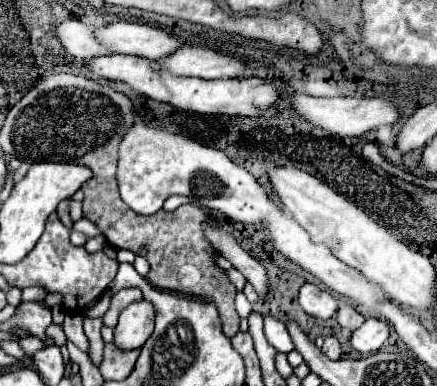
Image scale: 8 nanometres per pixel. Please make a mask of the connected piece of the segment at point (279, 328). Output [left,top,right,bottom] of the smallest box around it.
[264,317,294,353]

